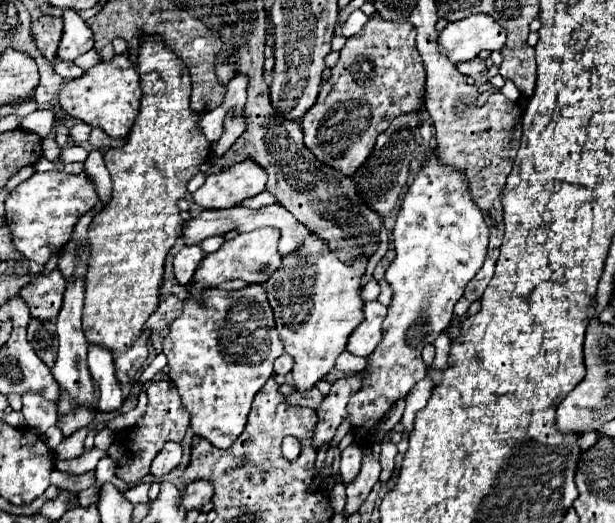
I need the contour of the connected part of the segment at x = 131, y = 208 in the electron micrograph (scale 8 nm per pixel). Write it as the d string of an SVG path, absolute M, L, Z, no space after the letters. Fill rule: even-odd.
M159 39L141 41L139 51L139 75L143 87L141 109L131 129L127 143L119 149L105 153L105 167L111 173L113 193L109 203L93 217L87 229L87 273L85 273L85 309L83 331L89 345L107 347L115 357L115 377L119 383L131 383L147 359L147 343L151 329L143 327L149 315L161 303L161 281L165 273L165 257L177 237L181 235L183 219L179 215L177 201L187 195L189 179L199 173L199 167L207 161L209 141L197 127L197 113L189 109L191 81L185 65L165 47Z

